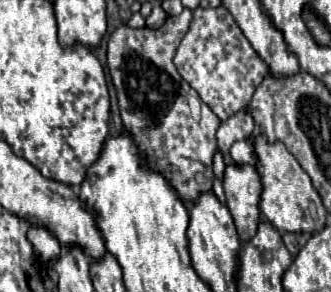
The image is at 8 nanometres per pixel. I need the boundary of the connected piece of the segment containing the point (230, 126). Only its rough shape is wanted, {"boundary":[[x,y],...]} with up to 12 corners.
{"boundary":[[245,110],[221,122],[219,150],[227,166],[235,164],[231,144],[253,132],[253,118]]}

